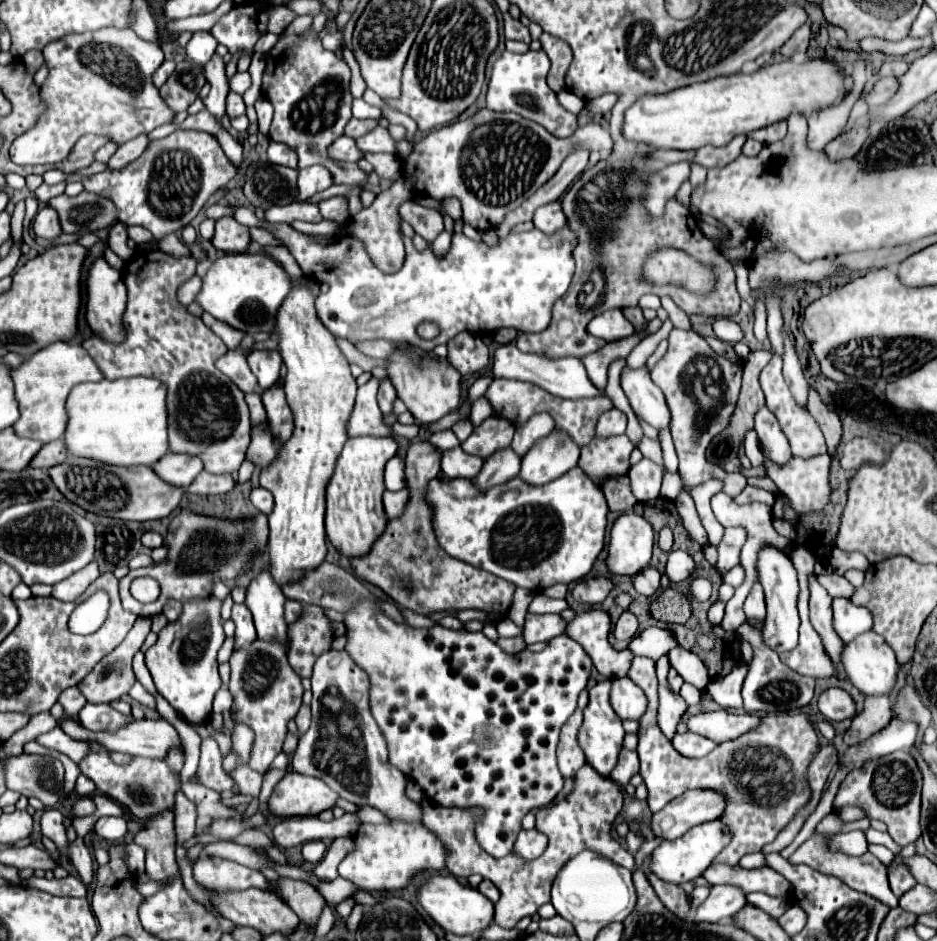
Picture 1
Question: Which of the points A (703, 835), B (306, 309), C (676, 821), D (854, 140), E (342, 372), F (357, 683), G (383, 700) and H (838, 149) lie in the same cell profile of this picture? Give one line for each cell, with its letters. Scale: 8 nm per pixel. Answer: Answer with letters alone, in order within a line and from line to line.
A
B E
C
D H
F
G

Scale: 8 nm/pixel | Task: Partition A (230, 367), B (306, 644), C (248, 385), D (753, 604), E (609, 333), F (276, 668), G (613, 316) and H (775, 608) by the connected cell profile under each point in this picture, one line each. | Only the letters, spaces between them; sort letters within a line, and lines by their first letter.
A C
B
D
E G
F
H

